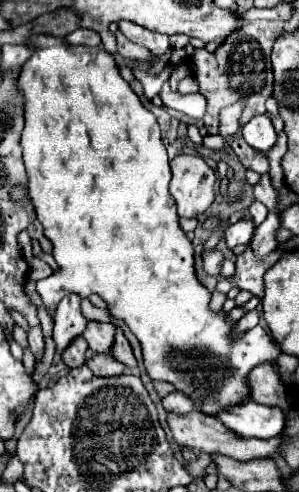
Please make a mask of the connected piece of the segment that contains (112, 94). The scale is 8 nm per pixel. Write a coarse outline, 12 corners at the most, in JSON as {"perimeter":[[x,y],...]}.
{"perimeter":[[31,36],[54,317],[98,293],[216,415],[278,359],[208,309],[156,117],[104,47]]}

